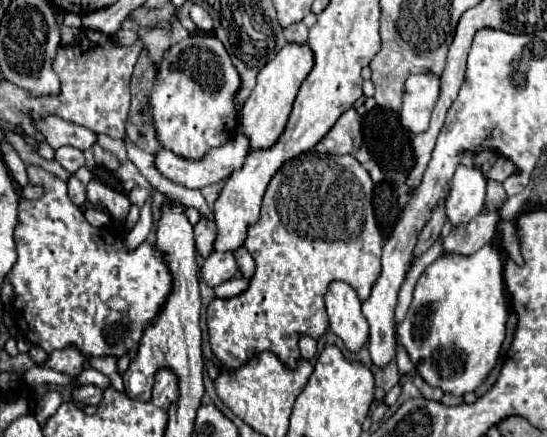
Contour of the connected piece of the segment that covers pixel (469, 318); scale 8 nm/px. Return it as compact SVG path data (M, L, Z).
M490 242L470 256L442 254L418 278L410 310L402 320L402 324L398 326L398 340L408 350L418 374L430 386L438 386L444 392L462 396L466 392L474 392L490 374L490 370L496 366L500 346L506 336L506 320L508 320L508 300L504 292L502 272L504 272L502 252Z

